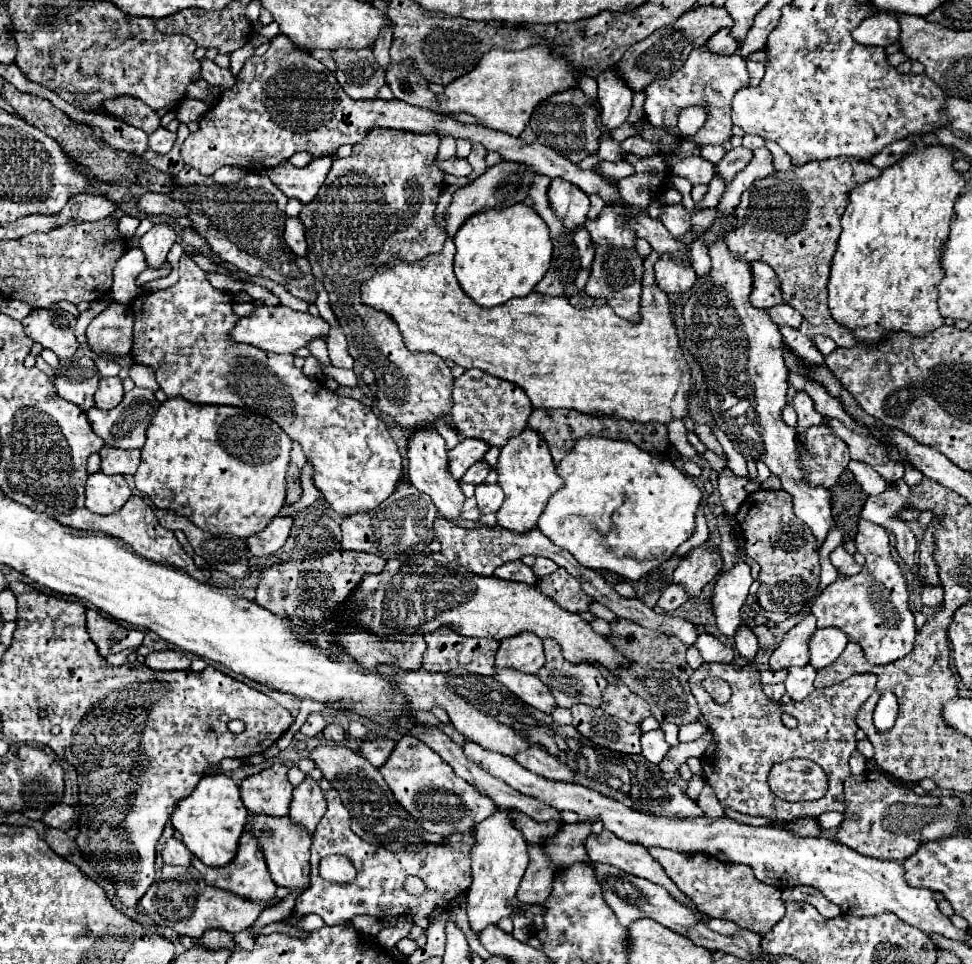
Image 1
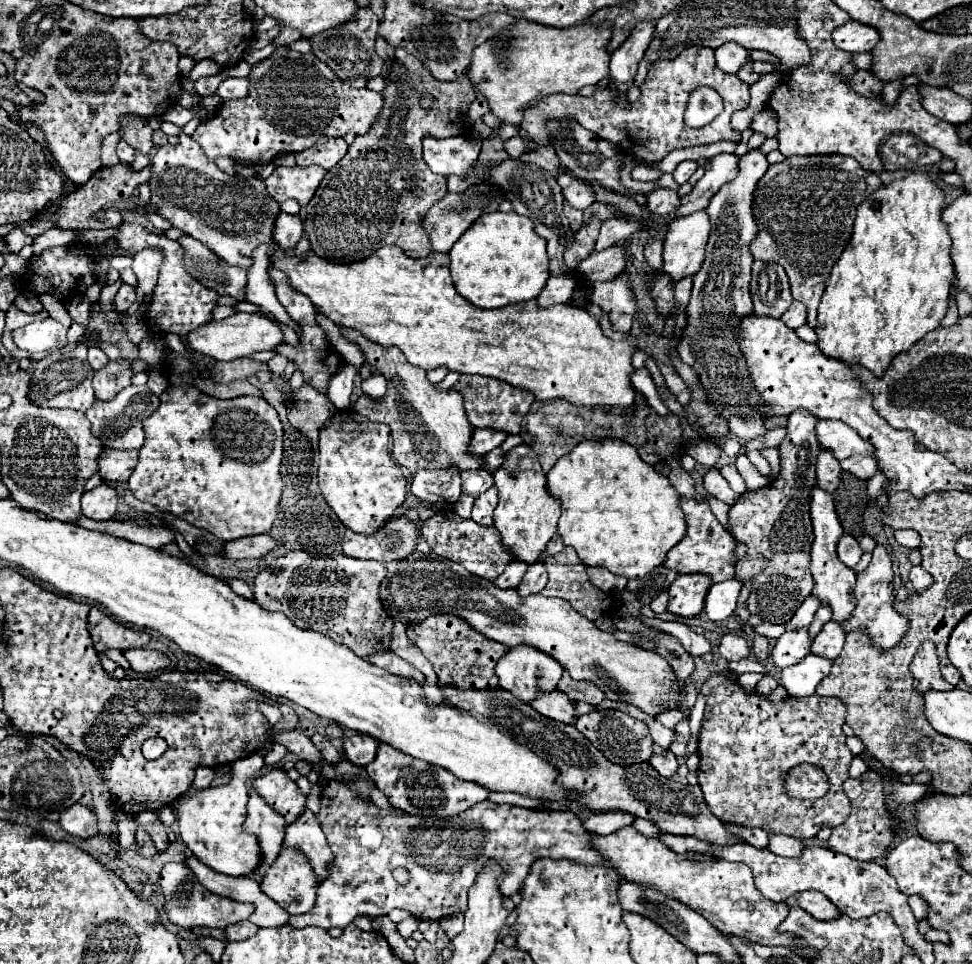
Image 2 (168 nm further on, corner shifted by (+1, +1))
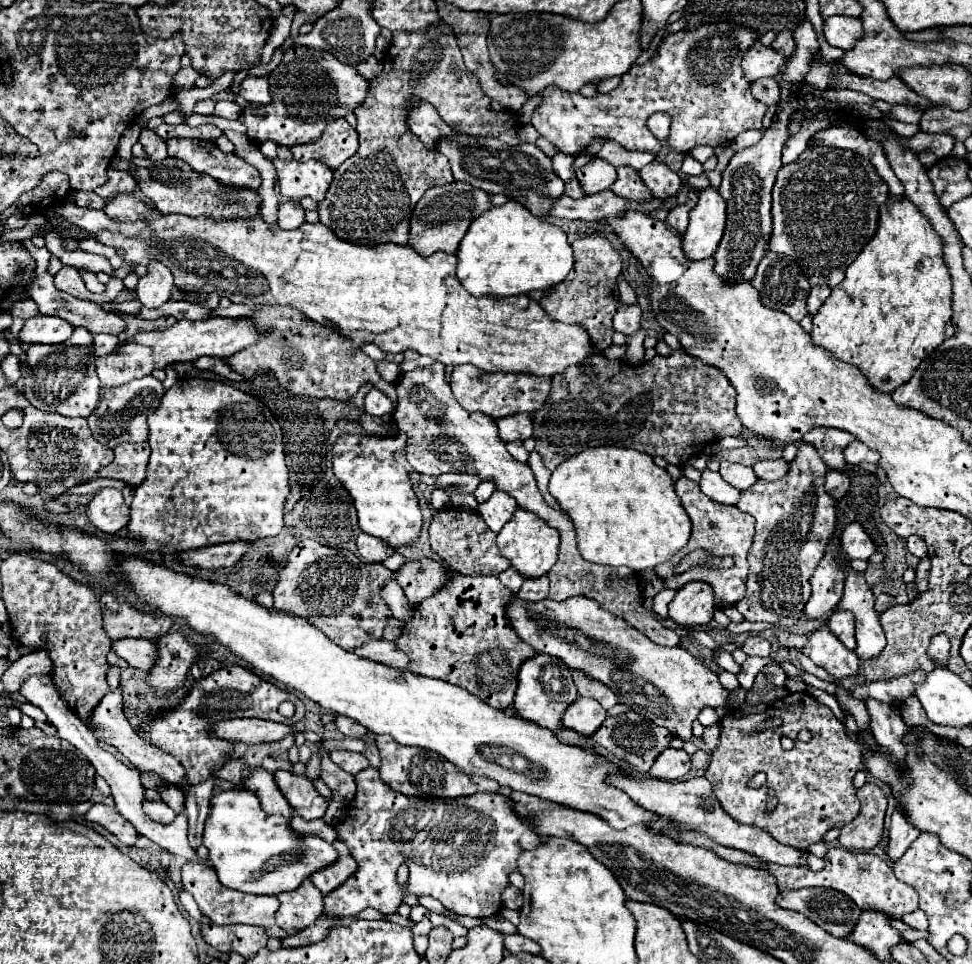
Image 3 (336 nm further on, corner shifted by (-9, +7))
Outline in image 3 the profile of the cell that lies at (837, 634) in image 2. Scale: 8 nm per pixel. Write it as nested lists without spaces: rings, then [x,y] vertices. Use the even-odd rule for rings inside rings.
[[[833,611],[833,615],[827,621],[833,635],[839,637],[839,641],[847,649],[855,649],[855,621],[853,615],[847,611]]]

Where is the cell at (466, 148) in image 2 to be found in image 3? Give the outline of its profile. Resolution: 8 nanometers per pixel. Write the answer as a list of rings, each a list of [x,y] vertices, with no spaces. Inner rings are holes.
[[[421,101],[413,107],[413,111],[409,113],[409,129],[425,143],[427,149],[437,151],[437,141],[441,141],[441,137],[451,137],[453,129],[441,121],[439,113],[433,109],[433,105]]]

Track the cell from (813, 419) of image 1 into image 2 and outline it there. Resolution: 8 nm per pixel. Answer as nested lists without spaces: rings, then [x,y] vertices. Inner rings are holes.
[[[795,411],[787,421],[787,435],[779,445],[781,471],[767,487],[745,491],[729,509],[729,527],[733,537],[747,545],[745,557],[735,565],[741,583],[753,581],[747,609],[763,621],[785,625],[801,603],[811,595],[813,577],[809,571],[809,551],[813,543],[813,527],[809,513],[811,489],[817,485],[815,461],[819,443],[815,443],[815,423],[807,411]]]

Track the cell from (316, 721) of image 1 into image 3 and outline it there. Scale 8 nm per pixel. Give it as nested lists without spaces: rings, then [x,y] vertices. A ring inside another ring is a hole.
[[[333,749],[329,753],[329,757],[331,757],[331,761],[335,765],[339,765],[343,771],[347,771],[351,775],[355,775],[355,773],[369,767],[369,761],[367,761],[367,757],[363,753],[353,753],[353,751],[345,751],[345,749]]]

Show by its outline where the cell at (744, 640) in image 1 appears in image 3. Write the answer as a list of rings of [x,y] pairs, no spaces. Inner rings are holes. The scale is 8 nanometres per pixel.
[[[789,693],[775,701],[765,713],[737,715],[735,709],[729,709],[719,723],[719,743],[711,753],[711,765],[707,767],[705,777],[711,781],[721,807],[733,819],[757,825],[783,845],[805,851],[811,843],[821,841],[829,829],[843,827],[857,817],[859,801],[853,777],[863,767],[861,745],[847,735],[845,725],[827,705],[821,705],[809,693]],[[767,715],[779,717],[781,723],[775,729],[759,731],[757,727]],[[801,729],[811,731],[811,741],[801,743],[797,739]],[[783,735],[795,741],[791,751],[781,749],[779,741]],[[759,771],[767,775],[767,783],[759,789],[749,789],[749,779]],[[769,791],[777,797],[777,807],[773,811],[767,811]]]

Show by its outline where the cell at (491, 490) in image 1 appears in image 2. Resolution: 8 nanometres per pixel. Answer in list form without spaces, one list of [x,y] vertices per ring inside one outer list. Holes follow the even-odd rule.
[[[491,487],[487,489],[481,497],[475,499],[475,505],[473,505],[473,515],[471,519],[479,525],[485,525],[485,527],[491,527],[493,525],[493,509],[497,507],[497,489]]]

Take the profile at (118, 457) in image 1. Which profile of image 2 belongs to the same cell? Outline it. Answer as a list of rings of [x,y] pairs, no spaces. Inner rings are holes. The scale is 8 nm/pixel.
[[[103,449],[99,455],[99,475],[103,481],[113,485],[123,485],[131,477],[138,463],[138,450],[117,451]]]

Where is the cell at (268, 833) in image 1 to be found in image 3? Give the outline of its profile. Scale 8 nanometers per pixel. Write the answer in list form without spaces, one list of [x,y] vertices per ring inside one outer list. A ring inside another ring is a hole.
[[[303,881],[289,893],[279,893],[277,899],[281,907],[275,919],[285,931],[301,931],[323,915],[323,893],[311,881]]]

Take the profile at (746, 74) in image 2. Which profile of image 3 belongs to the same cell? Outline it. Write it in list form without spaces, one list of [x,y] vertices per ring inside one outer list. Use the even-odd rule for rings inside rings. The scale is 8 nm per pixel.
[[[765,77],[761,81],[755,81],[751,85],[751,93],[755,99],[759,99],[765,105],[779,105],[781,101],[781,87],[773,77]]]

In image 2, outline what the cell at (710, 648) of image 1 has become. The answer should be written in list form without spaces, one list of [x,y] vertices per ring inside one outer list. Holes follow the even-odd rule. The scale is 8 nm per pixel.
[[[729,633],[729,635],[723,635],[721,645],[719,645],[719,653],[727,661],[741,661],[741,659],[747,659],[751,655],[751,647],[741,635]]]

